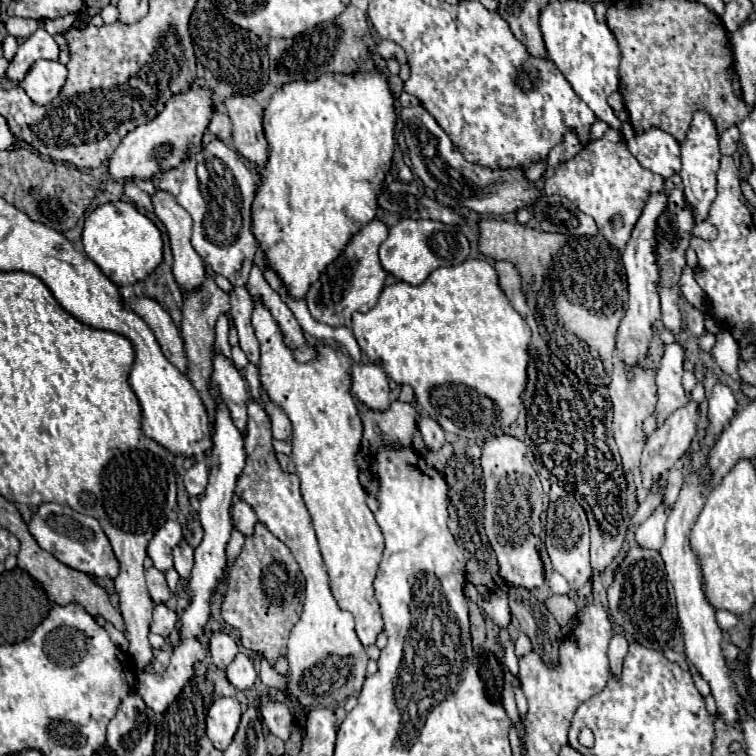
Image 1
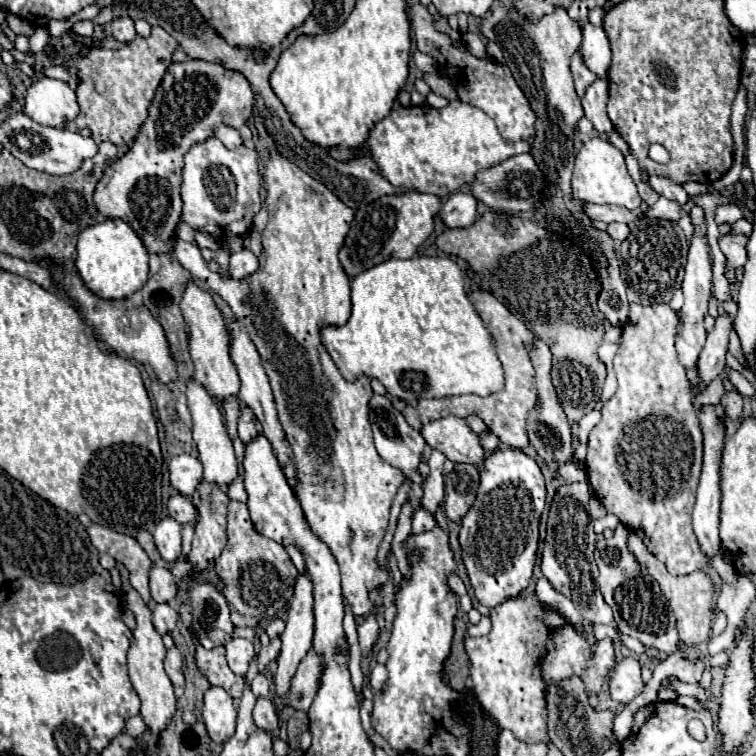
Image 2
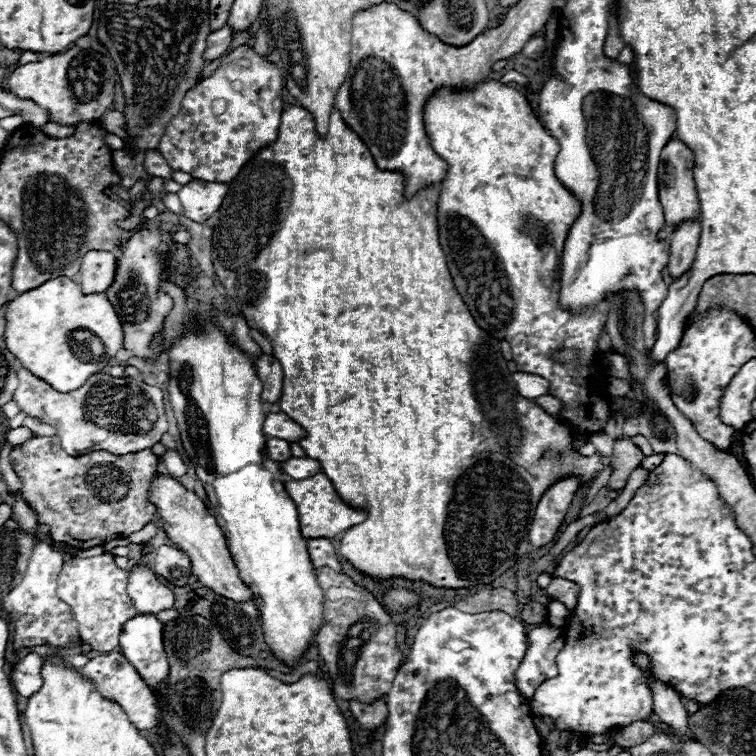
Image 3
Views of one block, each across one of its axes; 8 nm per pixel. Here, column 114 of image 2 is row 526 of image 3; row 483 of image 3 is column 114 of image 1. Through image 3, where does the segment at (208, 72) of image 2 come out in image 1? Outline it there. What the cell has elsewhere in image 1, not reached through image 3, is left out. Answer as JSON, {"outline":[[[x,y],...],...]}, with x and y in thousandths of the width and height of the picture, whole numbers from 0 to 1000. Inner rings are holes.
{"outline":[[[272,116],[249,119],[243,124],[233,124],[220,135],[220,143],[196,164],[188,164],[169,175],[153,201],[146,209],[146,230],[153,241],[164,241],[164,235],[188,235],[198,238],[212,225],[233,222],[246,201],[267,185],[270,172],[275,169],[280,153],[280,132]]]}

